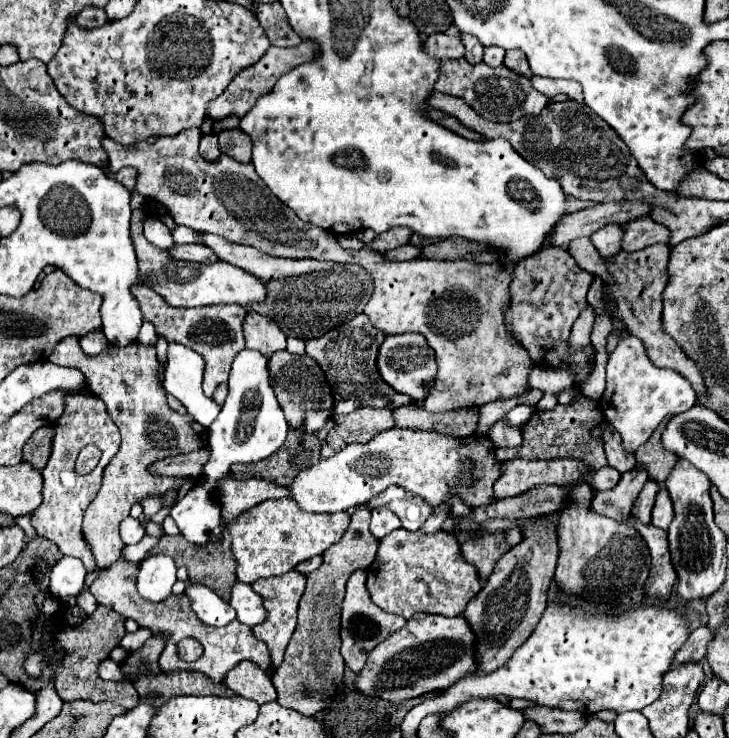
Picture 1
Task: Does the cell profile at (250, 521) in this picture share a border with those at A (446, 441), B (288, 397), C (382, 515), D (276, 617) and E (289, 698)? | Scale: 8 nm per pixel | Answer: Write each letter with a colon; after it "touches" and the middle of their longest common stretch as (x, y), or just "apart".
A: touches (313, 511)
B: apart
C: apart
D: touches (273, 576)
E: touches (339, 539)

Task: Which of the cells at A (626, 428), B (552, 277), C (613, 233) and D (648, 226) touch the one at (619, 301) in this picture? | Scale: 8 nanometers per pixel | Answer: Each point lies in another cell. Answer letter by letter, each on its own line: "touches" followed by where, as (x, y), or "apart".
A: touches (664, 367)
B: touches (577, 263)
C: touches (599, 252)
D: touches (644, 248)

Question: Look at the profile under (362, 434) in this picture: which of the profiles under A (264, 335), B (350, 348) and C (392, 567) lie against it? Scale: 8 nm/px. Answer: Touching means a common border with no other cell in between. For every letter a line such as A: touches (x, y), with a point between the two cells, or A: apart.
A: apart
B: touches (363, 406)
C: apart

